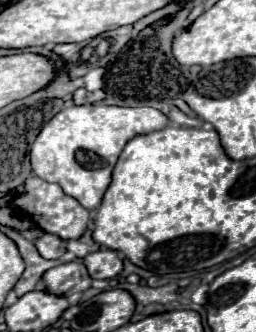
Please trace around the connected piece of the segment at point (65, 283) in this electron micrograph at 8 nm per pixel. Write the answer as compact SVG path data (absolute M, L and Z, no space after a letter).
M66 262L60 266L54 266L42 274L44 290L54 296L68 298L70 294L84 292L92 286L92 278L82 262Z

